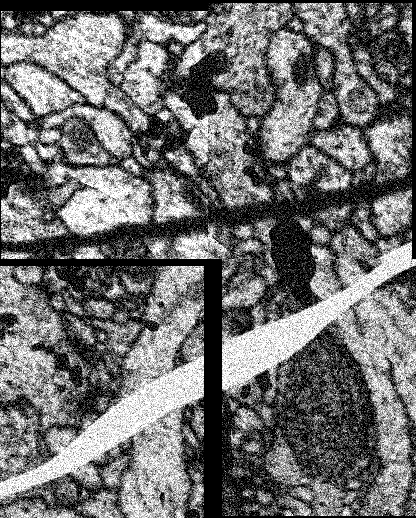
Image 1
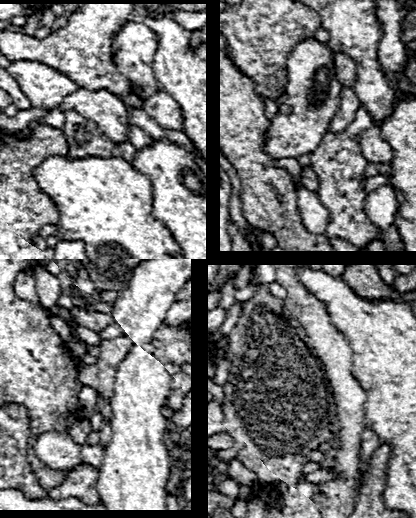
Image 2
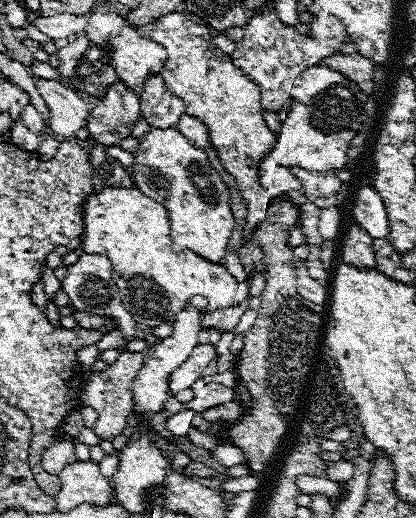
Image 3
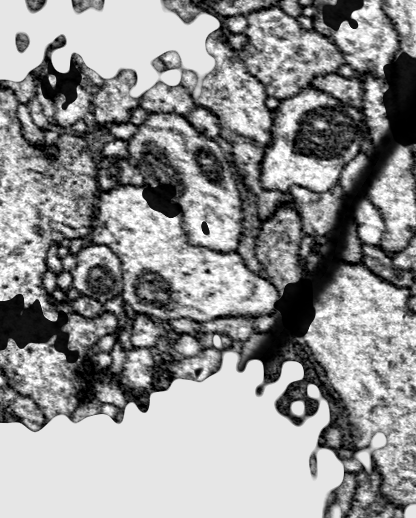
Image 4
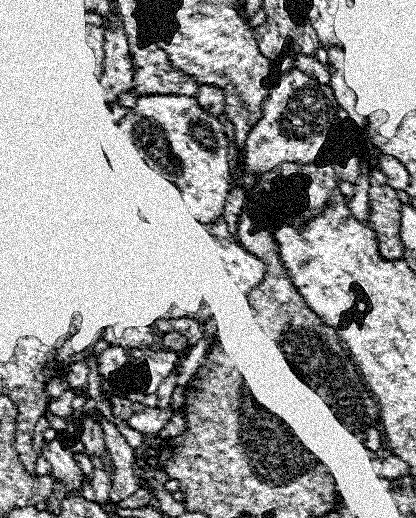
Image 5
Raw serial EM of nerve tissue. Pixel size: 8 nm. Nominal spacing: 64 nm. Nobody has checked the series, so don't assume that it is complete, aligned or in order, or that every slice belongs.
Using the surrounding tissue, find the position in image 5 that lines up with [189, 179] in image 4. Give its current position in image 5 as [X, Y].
[189, 159]

